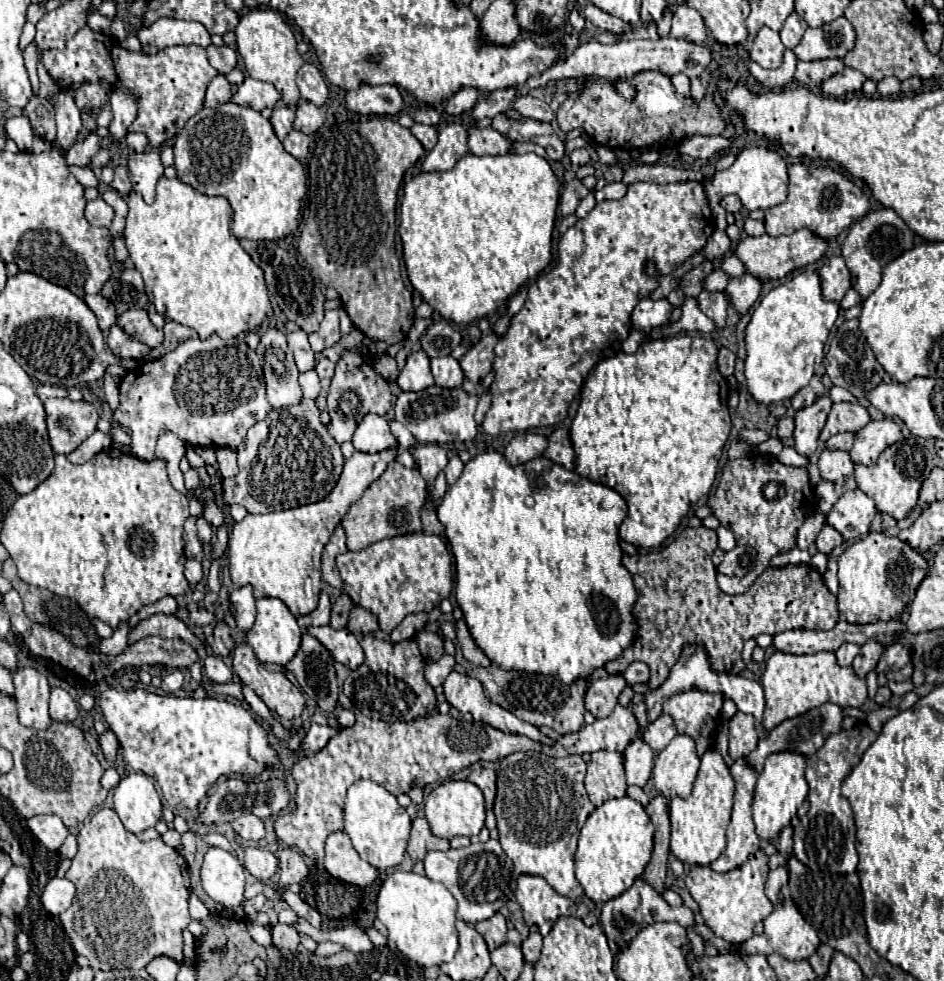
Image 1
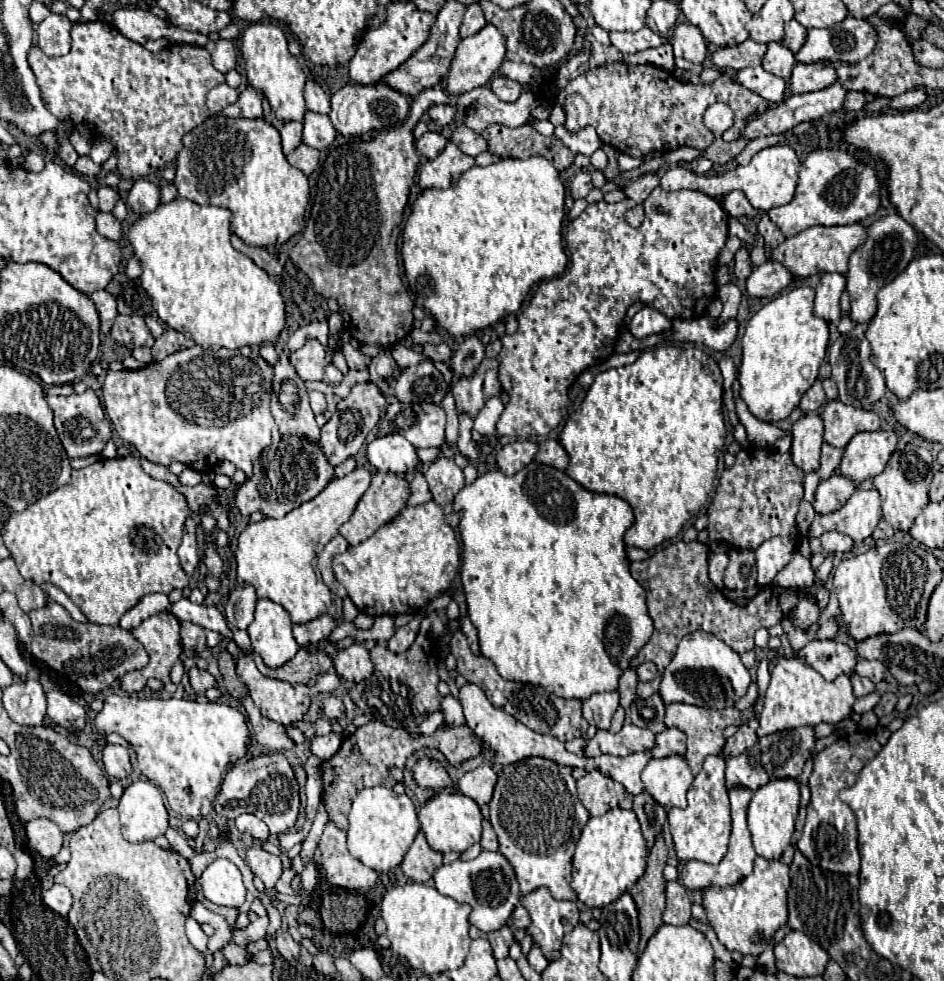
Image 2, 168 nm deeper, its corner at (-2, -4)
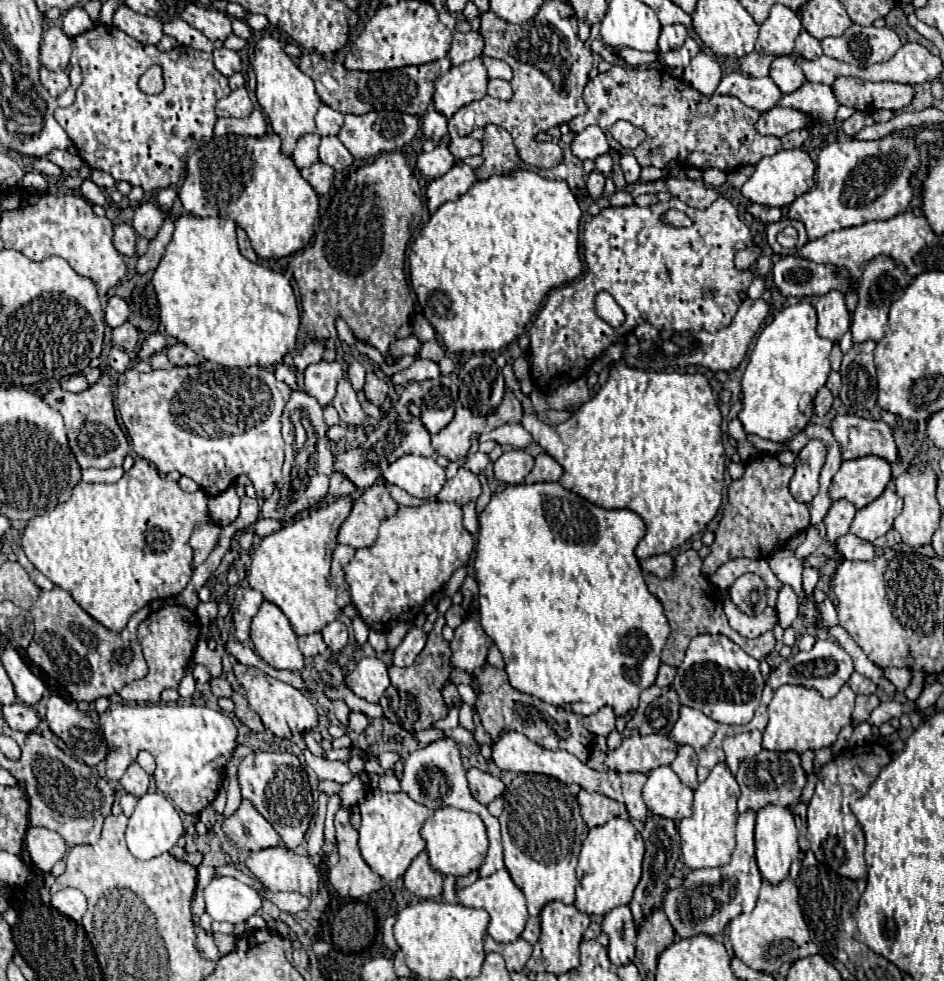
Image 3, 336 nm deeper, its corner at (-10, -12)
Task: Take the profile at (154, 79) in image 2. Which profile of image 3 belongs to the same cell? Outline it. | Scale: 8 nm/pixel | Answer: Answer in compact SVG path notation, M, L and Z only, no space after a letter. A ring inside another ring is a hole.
M99 23L93 29L77 35L73 39L73 55L69 67L63 69L61 73L49 73L47 69L41 69L41 83L51 93L51 97L63 95L65 89L69 87L71 65L81 67L83 83L77 89L77 97L73 105L55 109L55 117L59 125L69 133L73 145L77 147L77 153L91 169L105 171L115 181L127 181L131 185L143 187L145 191L173 187L179 183L187 167L189 155L213 139L213 125L217 121L215 103L231 93L227 77L217 73L211 53L183 45L177 45L171 51L159 51L155 45L139 43L137 39L129 37L115 25ZM151 65L159 65L163 69L165 89L159 95L145 95L137 85L139 77Z

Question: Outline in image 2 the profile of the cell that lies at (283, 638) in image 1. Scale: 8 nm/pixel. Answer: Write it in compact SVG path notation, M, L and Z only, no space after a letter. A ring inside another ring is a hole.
M269 599L257 601L255 621L249 625L247 633L255 653L261 655L267 667L281 667L299 651L287 609Z

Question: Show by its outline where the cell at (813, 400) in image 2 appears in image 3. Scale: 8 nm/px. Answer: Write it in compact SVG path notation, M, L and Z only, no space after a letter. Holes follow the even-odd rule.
M823 387L815 397L815 415L825 417L829 413L831 405L833 405L833 395L831 395L831 391L827 387Z

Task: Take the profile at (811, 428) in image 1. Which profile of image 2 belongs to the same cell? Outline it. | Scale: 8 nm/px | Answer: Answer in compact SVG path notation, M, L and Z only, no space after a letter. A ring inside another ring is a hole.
M803 415L791 429L793 463L807 471L819 469L819 455L823 445L823 421L821 415Z

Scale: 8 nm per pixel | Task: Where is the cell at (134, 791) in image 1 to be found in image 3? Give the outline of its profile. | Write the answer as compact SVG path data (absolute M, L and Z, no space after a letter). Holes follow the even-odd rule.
M147 793L139 799L127 825L127 847L137 859L153 859L163 855L177 843L181 835L185 835L185 829L171 799L161 793Z

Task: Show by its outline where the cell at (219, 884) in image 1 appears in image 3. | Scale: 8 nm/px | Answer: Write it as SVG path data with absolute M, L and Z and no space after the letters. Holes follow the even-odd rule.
M219 877L205 887L205 913L213 921L241 923L261 909L261 897L257 891L235 877Z

